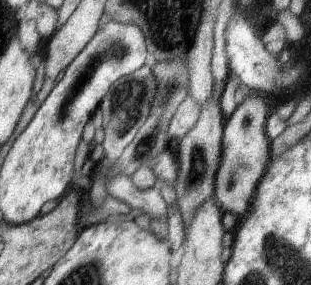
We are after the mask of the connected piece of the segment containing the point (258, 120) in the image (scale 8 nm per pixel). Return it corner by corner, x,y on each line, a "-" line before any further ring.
246,90
244,101
238,106
238,109
235,109
228,121
225,122
221,168
217,173
217,188
214,197
224,212
230,211
238,218
244,216
252,205
259,183
264,177
272,158
270,153
271,139
266,135
266,121
268,121
268,116
270,115
268,105
266,105
266,101
262,97
249,95
248,91

